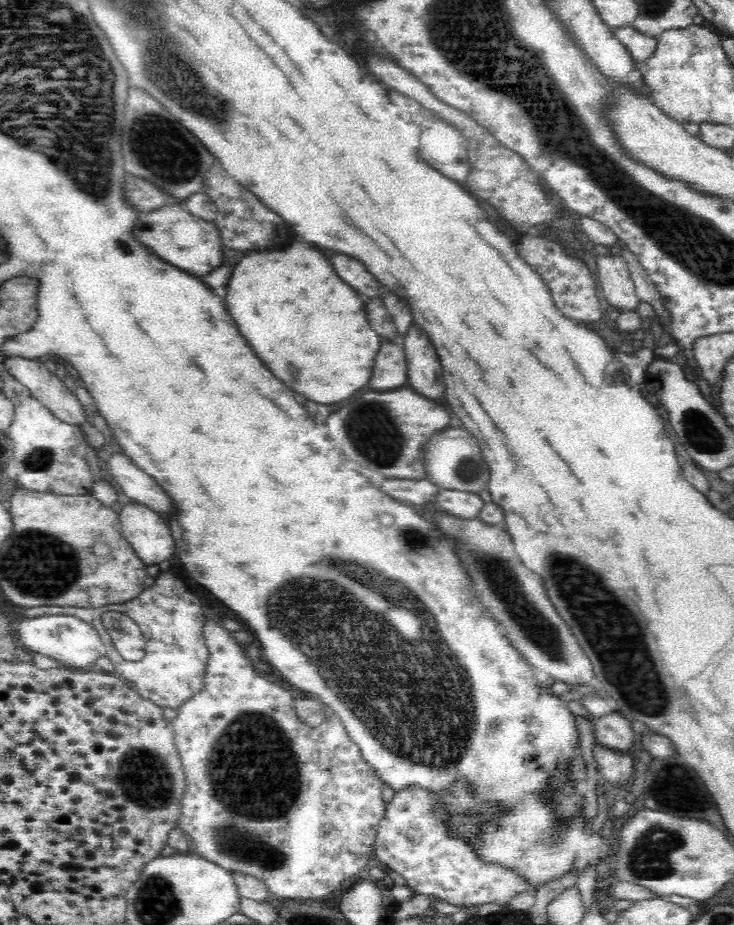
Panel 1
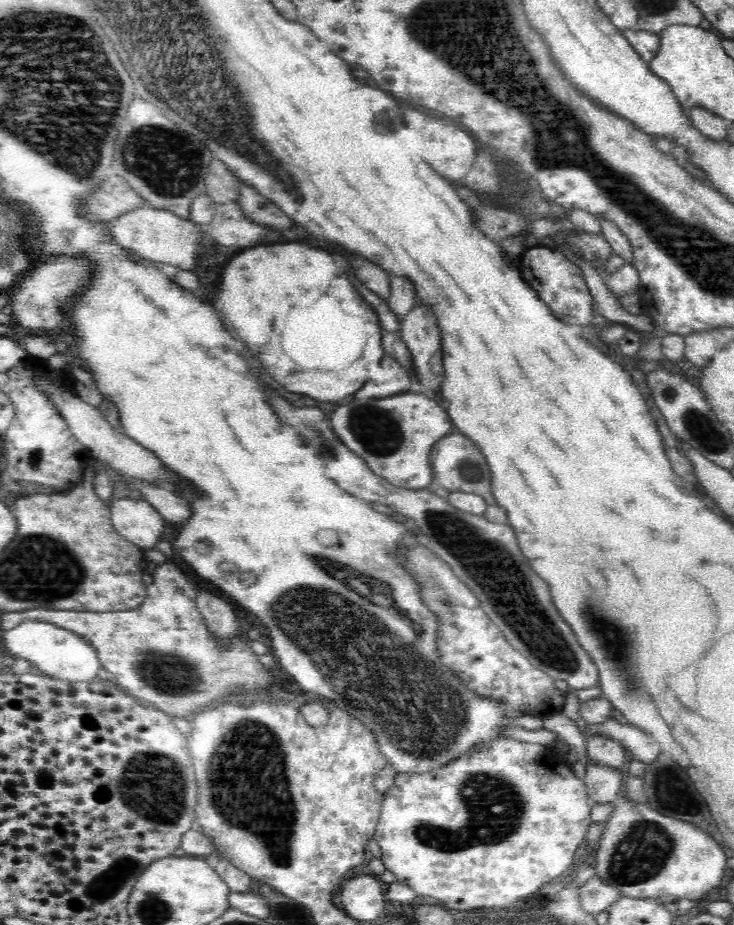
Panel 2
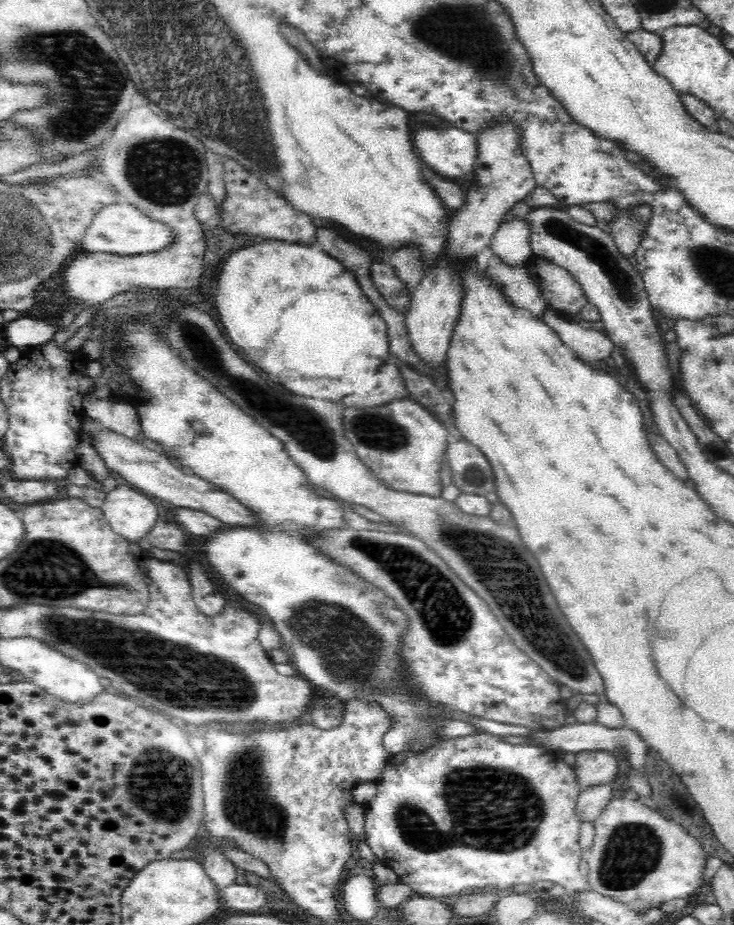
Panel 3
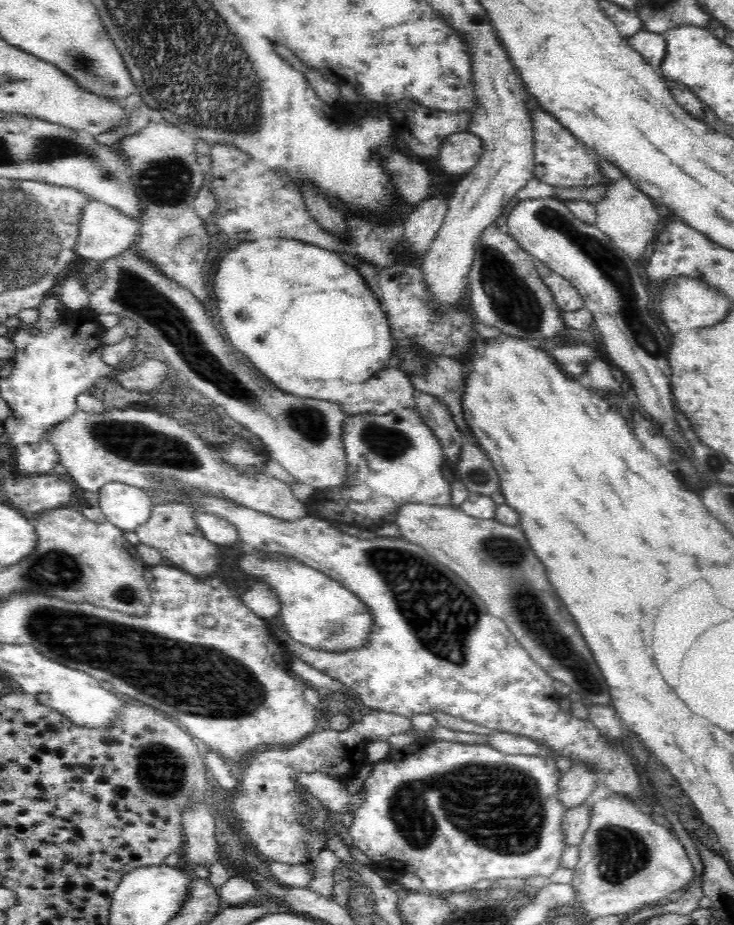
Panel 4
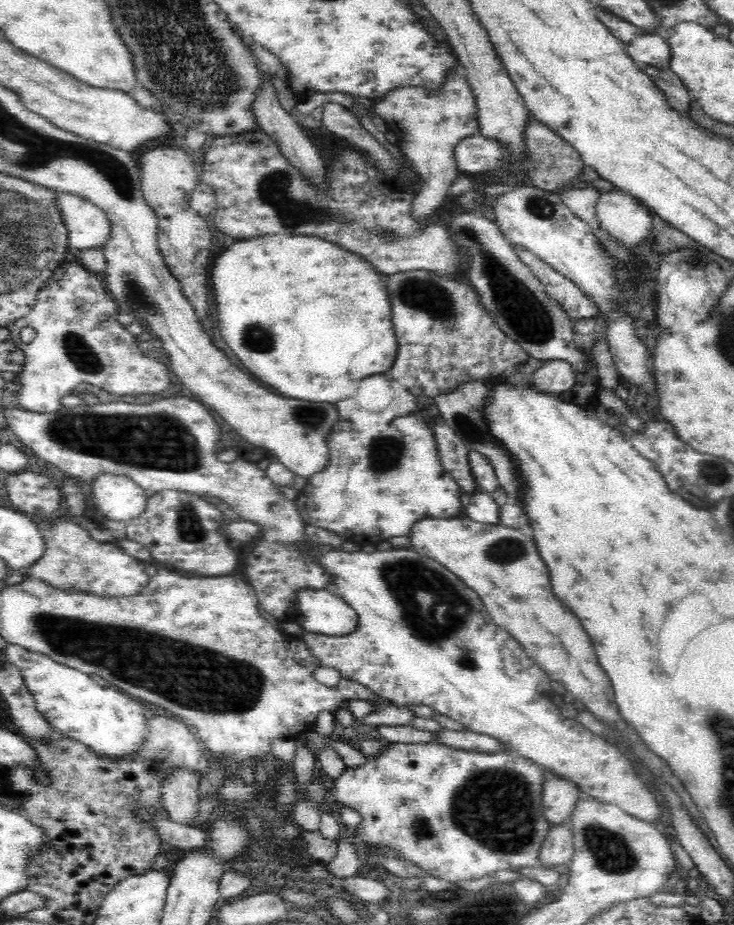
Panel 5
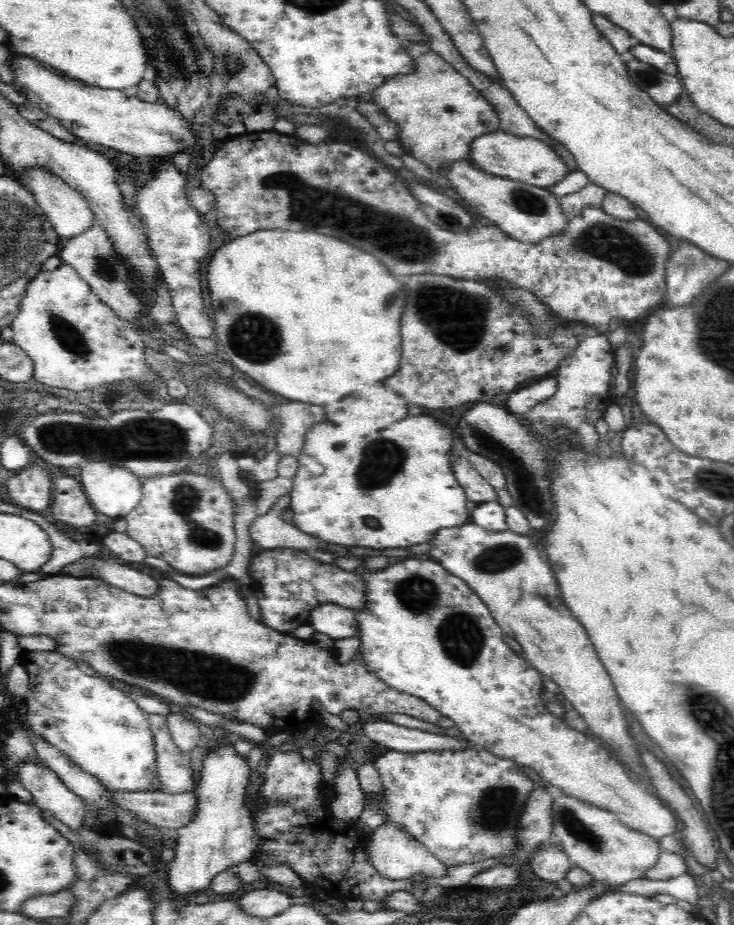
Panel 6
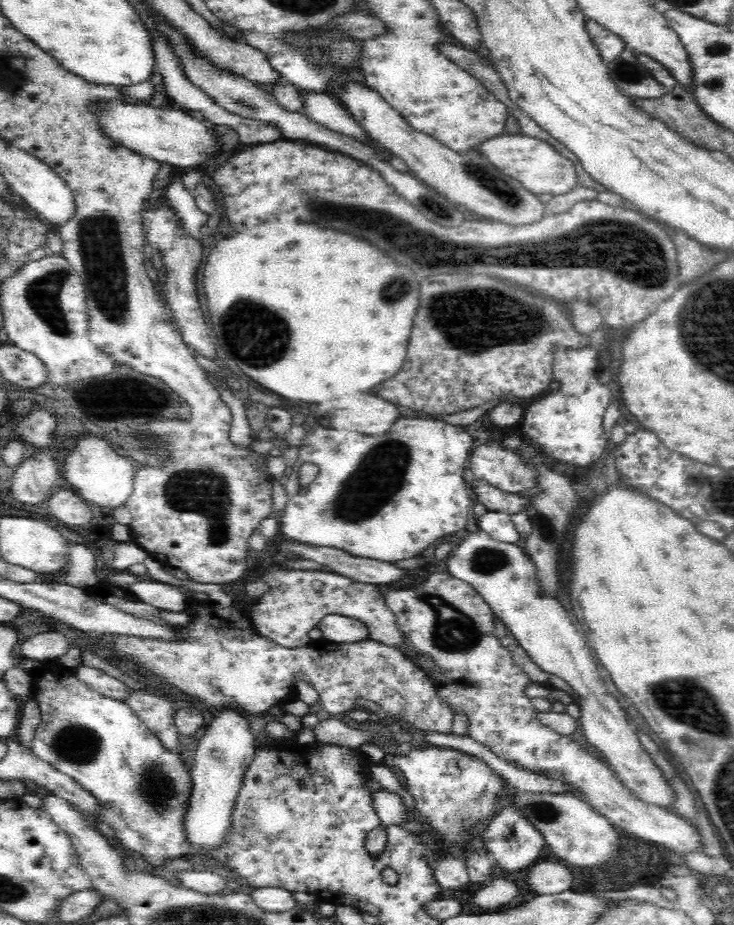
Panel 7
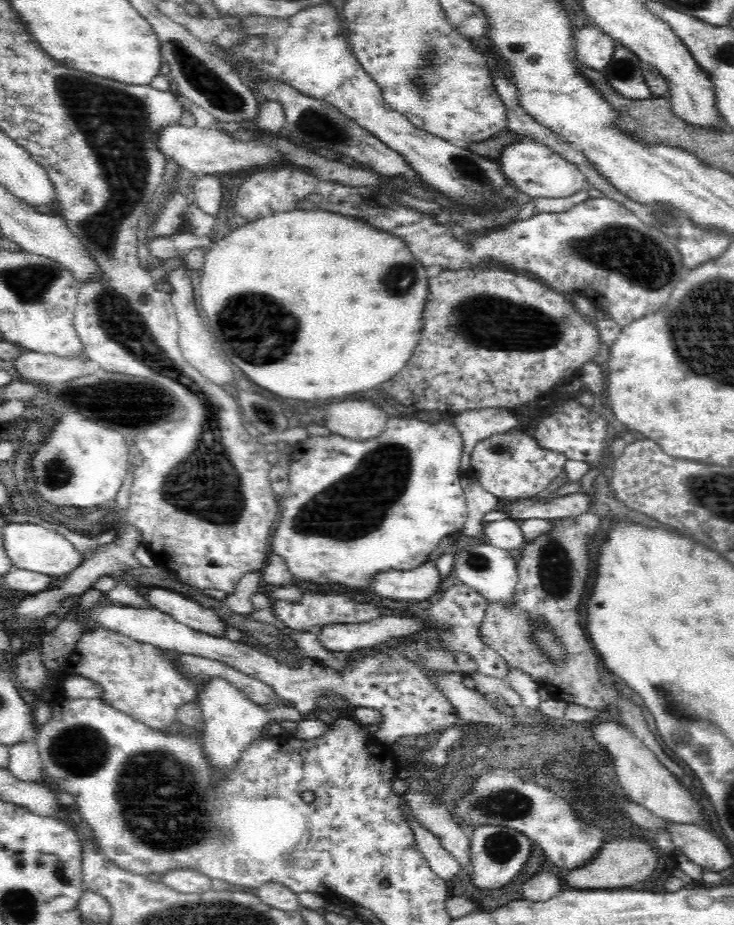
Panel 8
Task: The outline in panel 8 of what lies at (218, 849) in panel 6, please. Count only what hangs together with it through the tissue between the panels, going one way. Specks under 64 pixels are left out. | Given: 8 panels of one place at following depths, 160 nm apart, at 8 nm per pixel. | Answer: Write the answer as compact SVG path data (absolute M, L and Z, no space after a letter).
M210 676L206 680L204 692L200 696L199 706L202 706L202 727L203 751L210 757L212 769L220 772L220 776L226 776L232 772L232 764L237 764L237 758L244 752L244 748L256 740L258 736L264 734L264 726L270 722L281 722L283 720L298 722L302 719L319 719L325 723L332 724L335 719L321 708L315 708L309 714L301 714L296 708L286 708L285 706L270 707L269 710L262 710L262 706L256 705L248 699L244 693L240 692L233 684L224 680L222 676Z

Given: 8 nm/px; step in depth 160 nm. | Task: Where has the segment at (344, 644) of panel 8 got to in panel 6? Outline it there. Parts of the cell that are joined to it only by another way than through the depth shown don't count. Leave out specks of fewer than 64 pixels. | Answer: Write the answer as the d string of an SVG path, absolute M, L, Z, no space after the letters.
M324 603L309 613L309 624L314 631L334 640L357 637L360 626L355 611L334 603Z

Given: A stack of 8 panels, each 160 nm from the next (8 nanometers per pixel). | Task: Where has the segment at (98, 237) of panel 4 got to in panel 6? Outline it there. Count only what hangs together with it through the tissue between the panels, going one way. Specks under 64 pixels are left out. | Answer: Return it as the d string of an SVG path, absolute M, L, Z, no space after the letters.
M26 169L23 174L17 175L17 179L21 180L24 186L32 191L32 196L36 199L38 207L44 212L49 223L52 223L54 230L61 238L72 238L77 233L92 228L96 219L88 201L75 188L64 183L56 174L46 169Z

